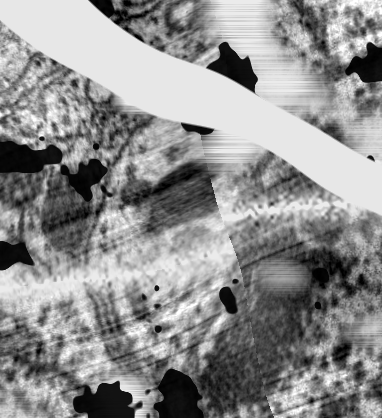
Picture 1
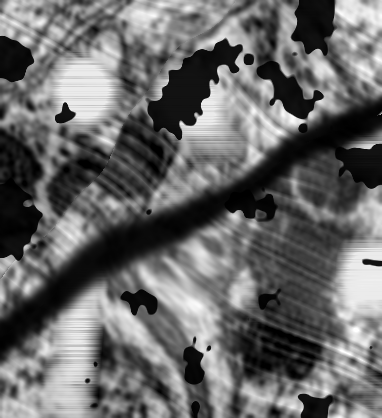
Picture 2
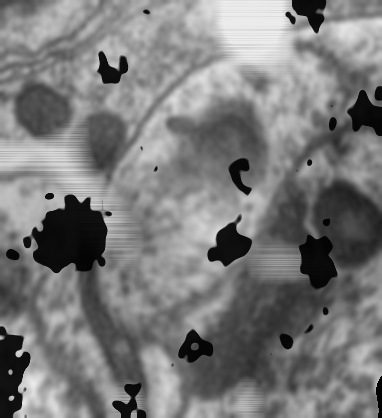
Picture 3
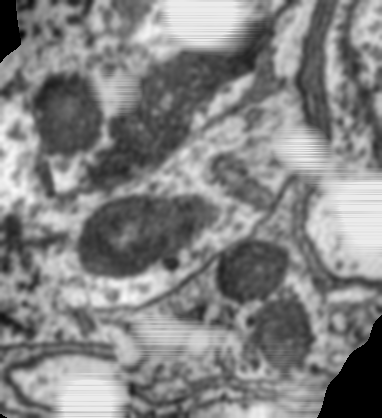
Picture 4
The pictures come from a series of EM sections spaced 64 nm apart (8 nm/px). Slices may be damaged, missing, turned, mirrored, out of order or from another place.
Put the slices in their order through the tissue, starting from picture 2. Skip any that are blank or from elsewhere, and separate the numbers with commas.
2, 1, 3, 4

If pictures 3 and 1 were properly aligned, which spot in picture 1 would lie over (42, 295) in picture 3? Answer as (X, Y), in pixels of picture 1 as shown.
(61, 356)

